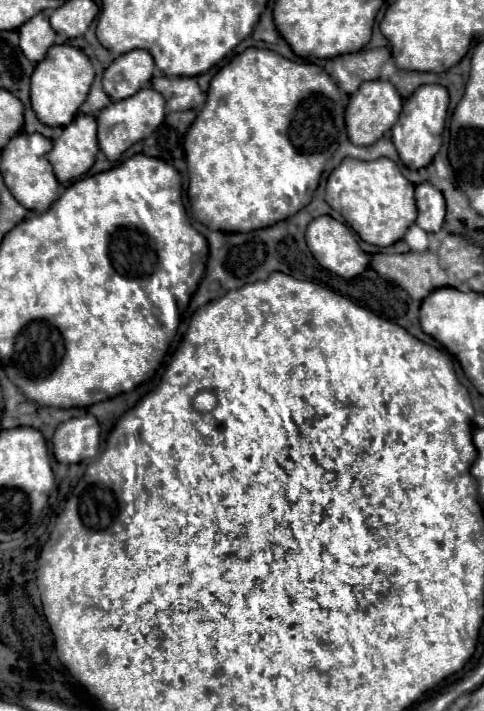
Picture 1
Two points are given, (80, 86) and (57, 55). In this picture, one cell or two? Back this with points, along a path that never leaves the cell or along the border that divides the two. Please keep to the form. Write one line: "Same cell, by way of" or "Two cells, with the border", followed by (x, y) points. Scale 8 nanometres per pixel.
Same cell, by way of (69, 72)

